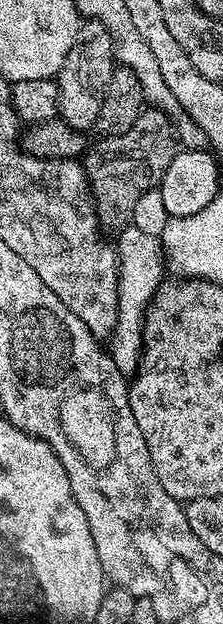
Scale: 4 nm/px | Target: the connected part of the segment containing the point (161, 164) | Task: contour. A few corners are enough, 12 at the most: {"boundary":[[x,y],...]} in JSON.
{"boundary":[[146,108],[83,155],[97,225],[120,232],[179,149]]}

